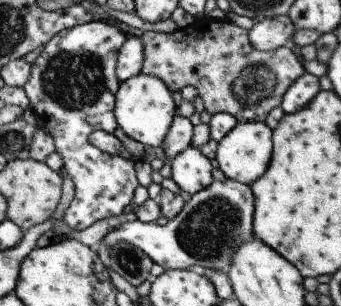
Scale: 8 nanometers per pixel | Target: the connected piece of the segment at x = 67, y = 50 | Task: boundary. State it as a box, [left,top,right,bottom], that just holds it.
[25,20,145,230]

